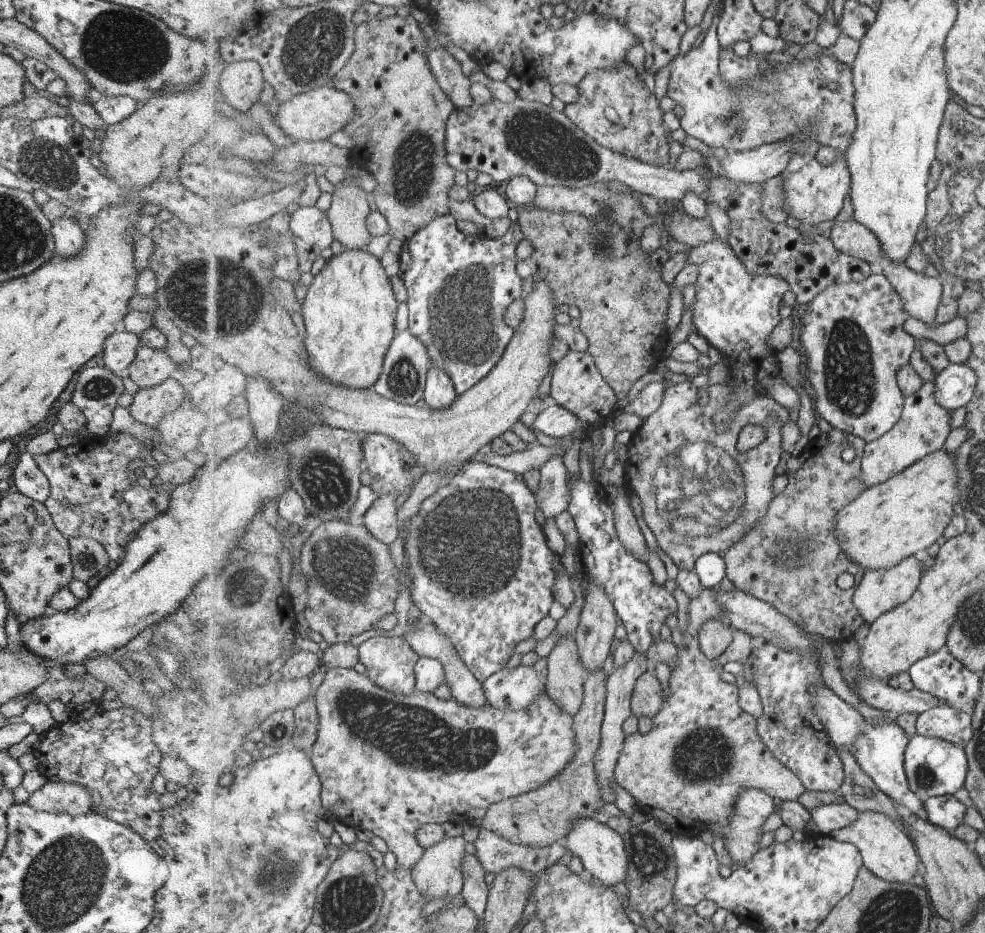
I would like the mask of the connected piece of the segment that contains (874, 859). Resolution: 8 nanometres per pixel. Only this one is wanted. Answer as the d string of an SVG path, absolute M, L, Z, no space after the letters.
M860 811L858 821L844 829L837 829L831 836L844 843L855 844L863 857L864 866L883 880L892 883L912 883L919 862L922 862L914 841L910 839L901 826L881 812Z

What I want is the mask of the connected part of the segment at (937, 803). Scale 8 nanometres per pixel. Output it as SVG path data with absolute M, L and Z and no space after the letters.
M951 795L927 799L924 808L929 821L948 831L959 828L967 816L967 806Z

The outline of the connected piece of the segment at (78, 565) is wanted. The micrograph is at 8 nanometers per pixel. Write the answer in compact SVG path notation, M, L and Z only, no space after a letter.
M71 537L67 540L73 565L72 578L87 582L107 566L109 560L105 549L93 539Z

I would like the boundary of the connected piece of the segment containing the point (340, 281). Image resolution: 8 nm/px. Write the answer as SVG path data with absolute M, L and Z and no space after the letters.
M347 249L333 255L326 265L314 277L309 286L302 315L306 322L306 349L310 356L310 365L322 377L335 384L355 388L371 388L379 380L384 367L387 351L394 342L395 316L397 316L397 298L393 292L391 277L387 274L380 258L363 249Z

